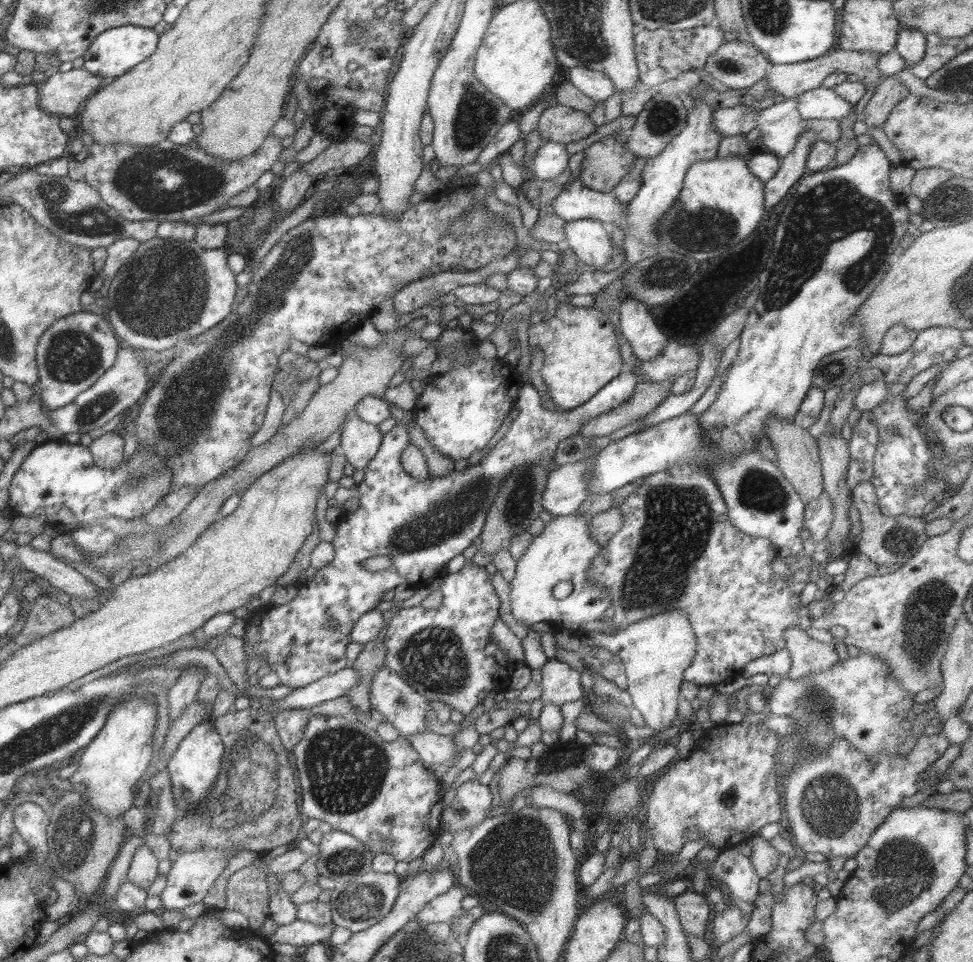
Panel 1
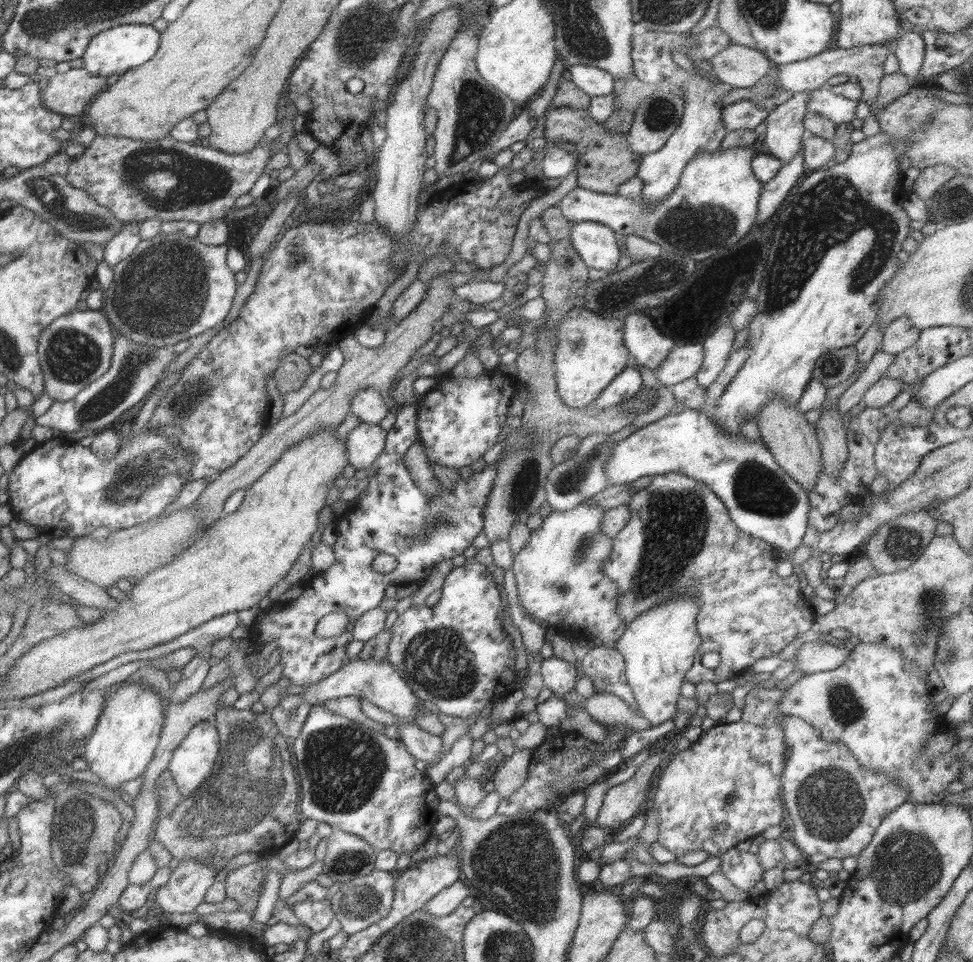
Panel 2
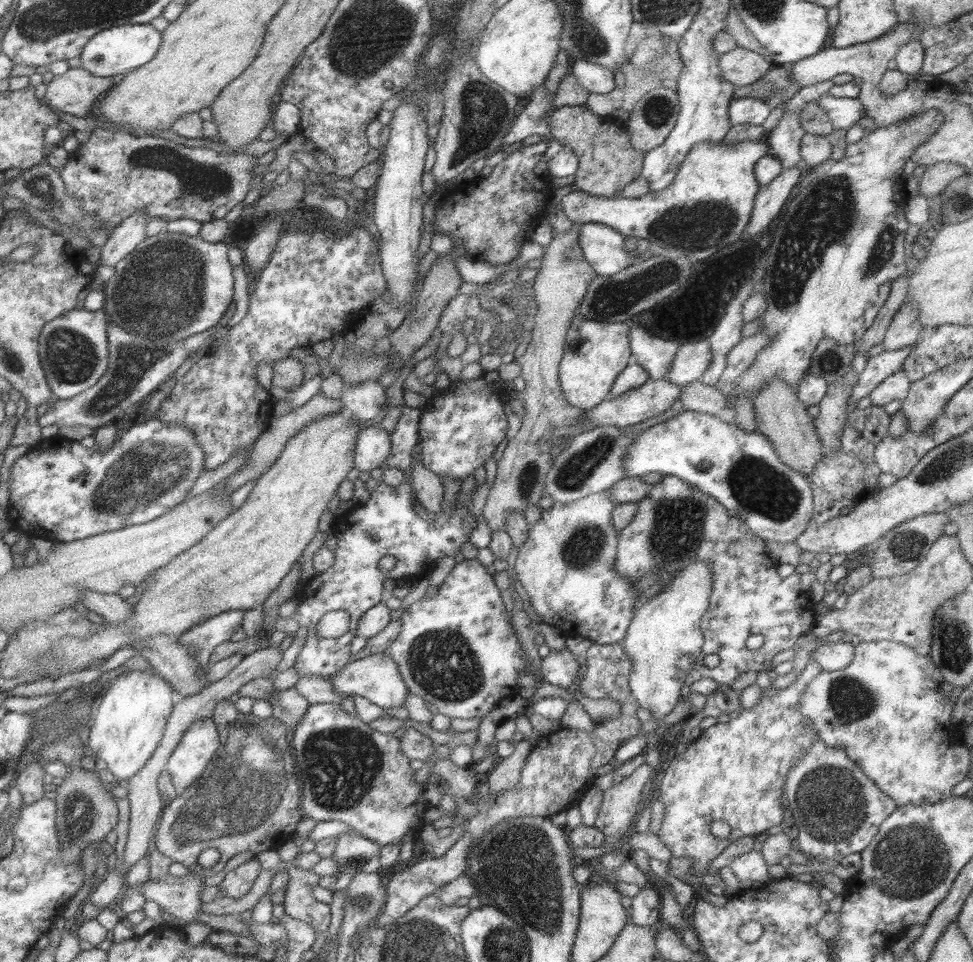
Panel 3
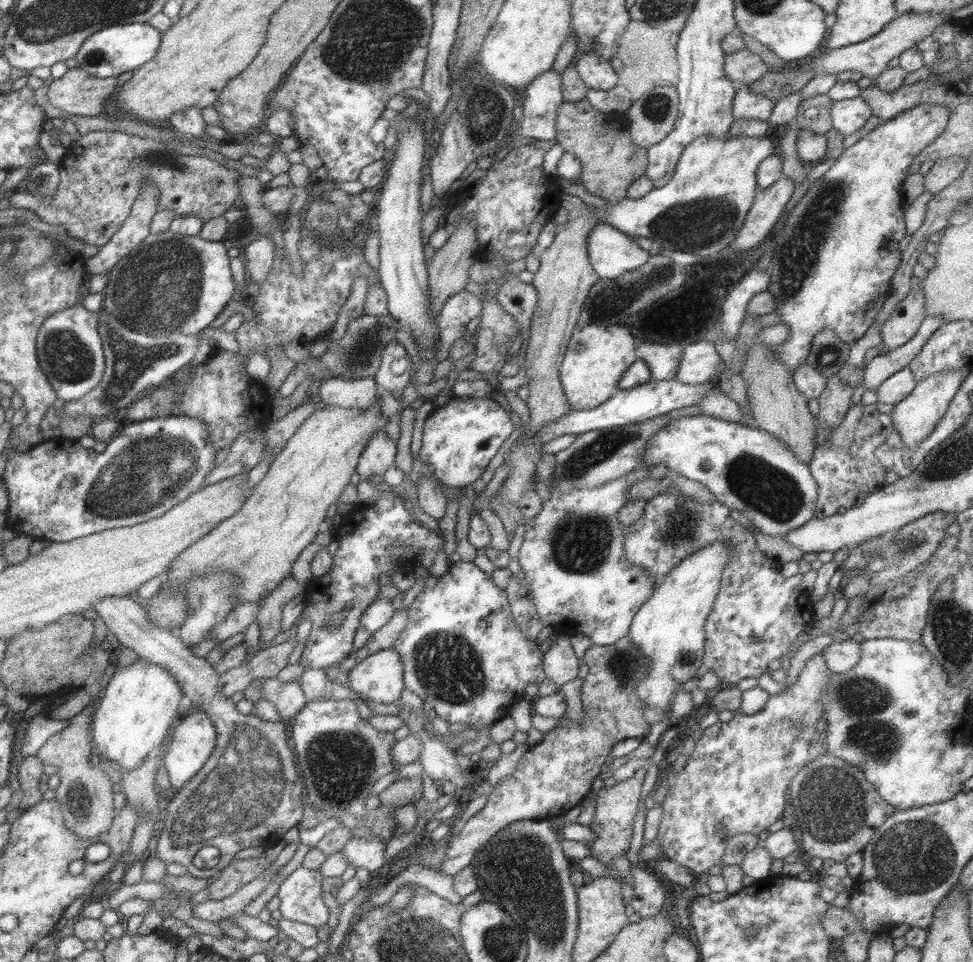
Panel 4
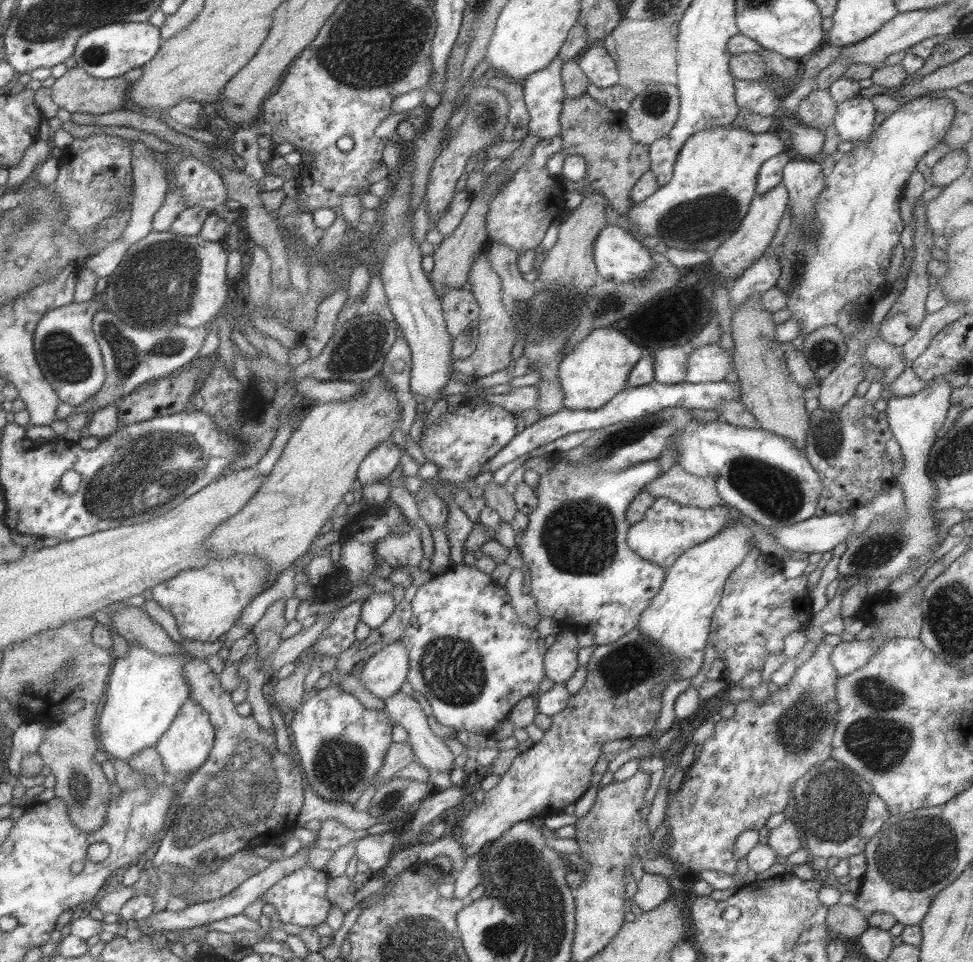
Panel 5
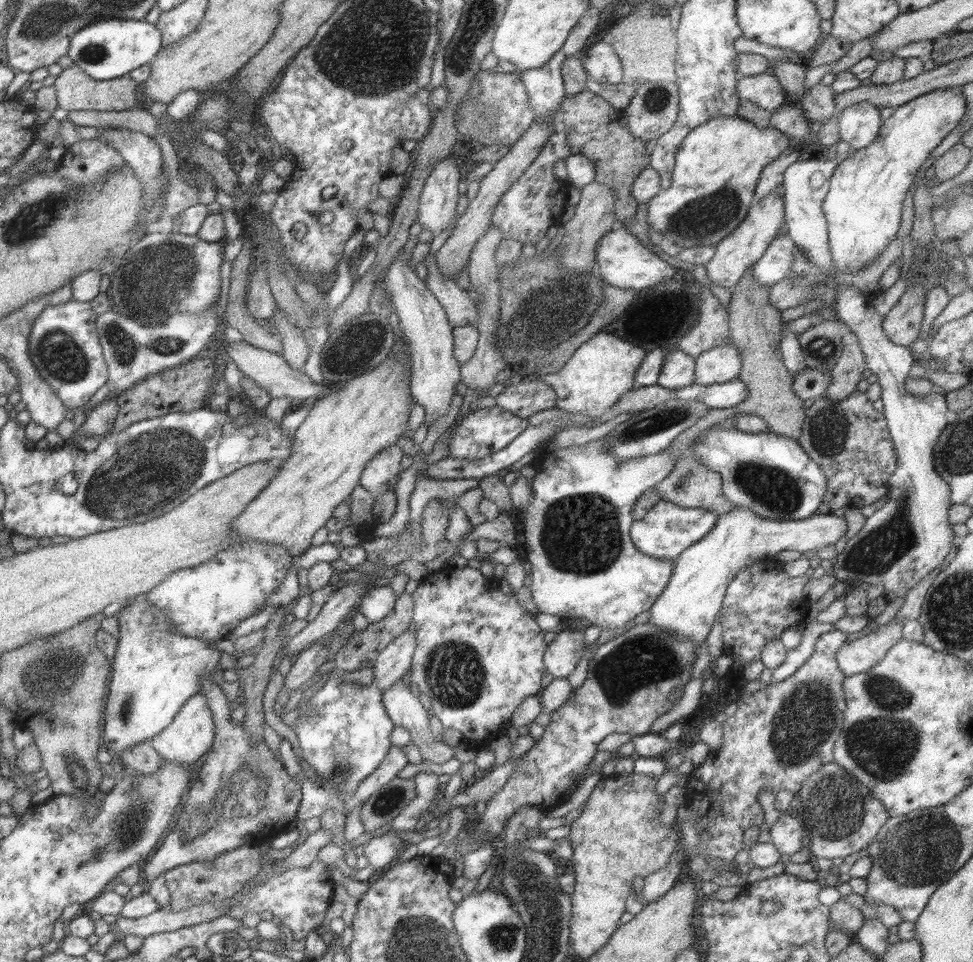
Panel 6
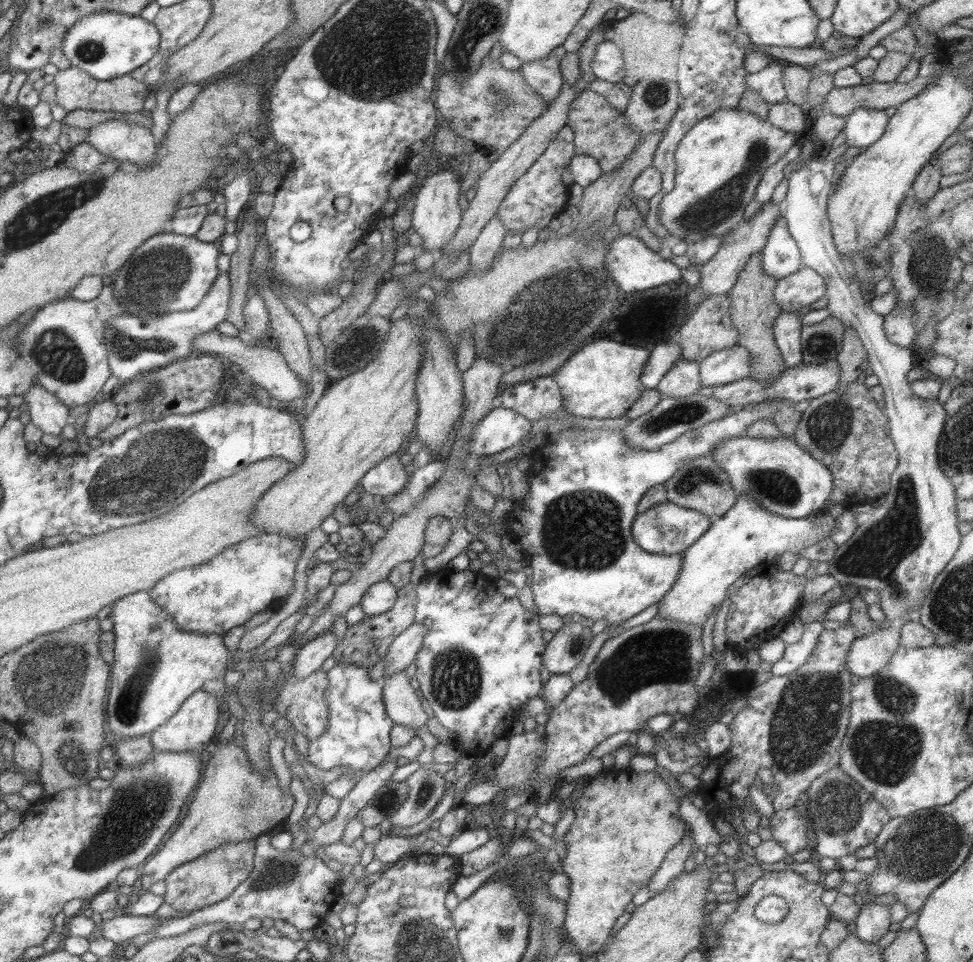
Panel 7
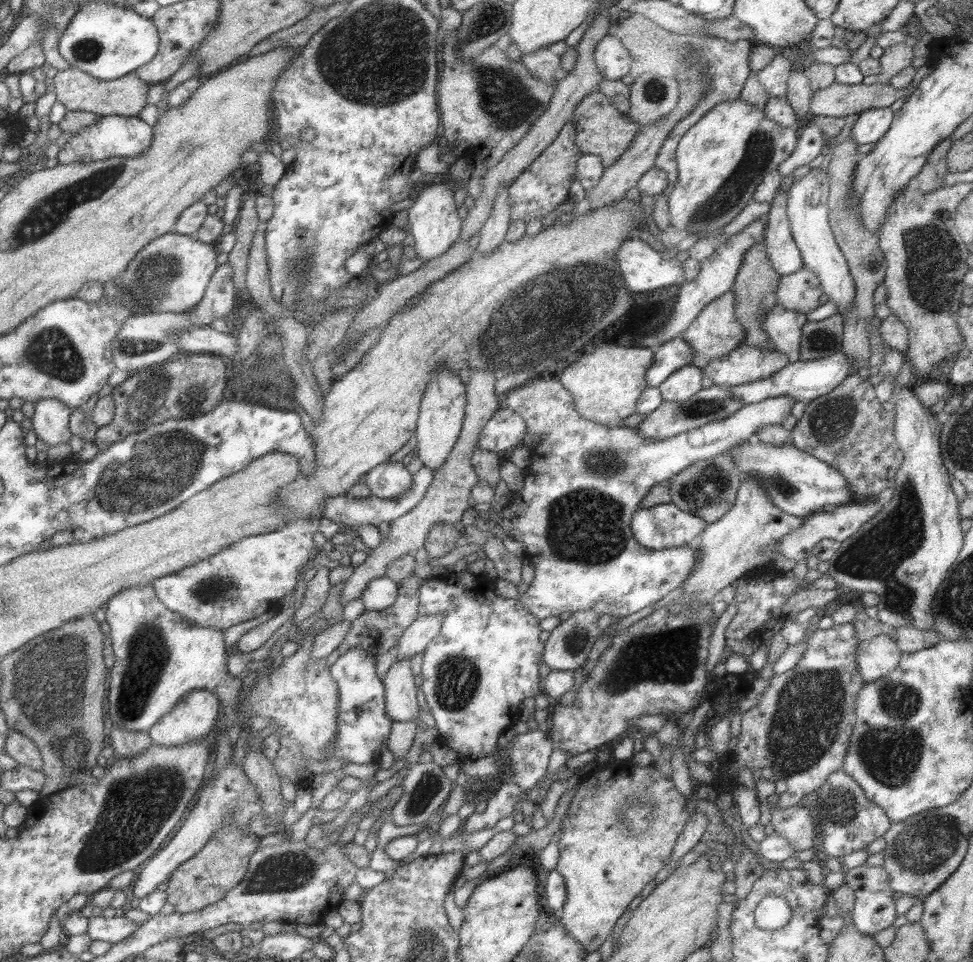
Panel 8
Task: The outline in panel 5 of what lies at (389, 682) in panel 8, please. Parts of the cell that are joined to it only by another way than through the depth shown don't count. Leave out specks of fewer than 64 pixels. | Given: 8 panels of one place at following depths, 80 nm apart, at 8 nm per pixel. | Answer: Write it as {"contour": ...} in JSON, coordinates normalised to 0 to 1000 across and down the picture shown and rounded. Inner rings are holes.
{"contour":[[[410,717],[395,726],[394,732],[394,739],[401,751],[418,760],[418,770],[435,797],[461,805],[466,784],[455,772],[455,768],[443,761],[439,745],[429,729]]]}

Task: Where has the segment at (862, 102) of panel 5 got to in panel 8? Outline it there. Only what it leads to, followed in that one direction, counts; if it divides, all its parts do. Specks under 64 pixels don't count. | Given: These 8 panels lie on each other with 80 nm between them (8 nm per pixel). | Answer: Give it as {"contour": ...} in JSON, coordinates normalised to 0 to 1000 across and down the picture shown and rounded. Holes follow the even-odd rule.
{"contour":[[[914,111],[887,114],[879,124],[874,139],[883,151],[899,149],[912,137],[918,120],[919,116]]]}

